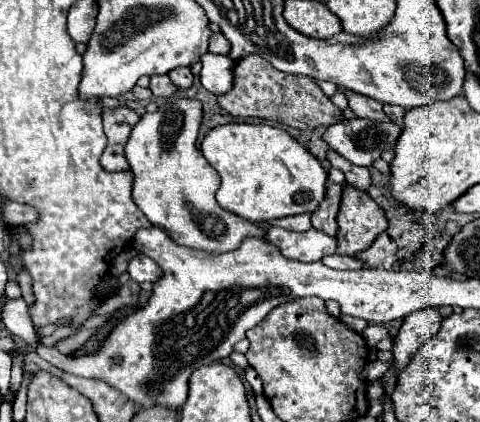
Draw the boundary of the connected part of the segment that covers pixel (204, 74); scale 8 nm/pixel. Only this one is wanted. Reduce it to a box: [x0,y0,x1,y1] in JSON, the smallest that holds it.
[200,54,234,96]

